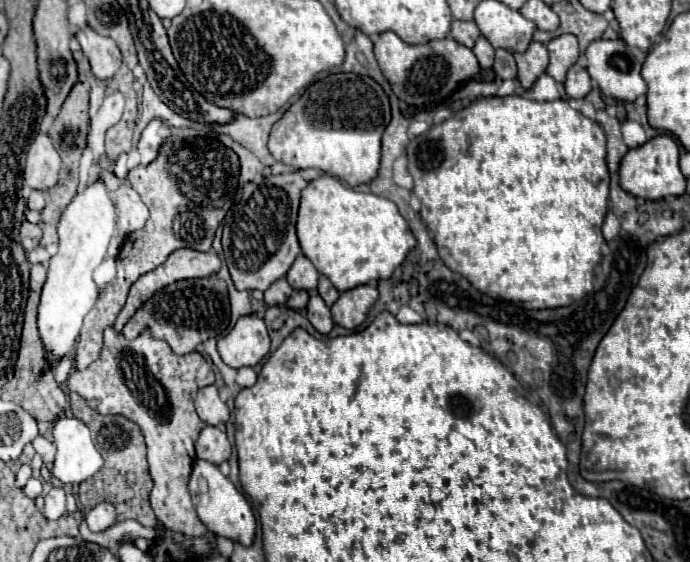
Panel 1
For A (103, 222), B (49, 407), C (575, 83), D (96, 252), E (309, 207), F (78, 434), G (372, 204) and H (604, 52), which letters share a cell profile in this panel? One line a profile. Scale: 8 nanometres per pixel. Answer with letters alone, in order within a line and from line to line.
A D
B
C
E G
F
H

